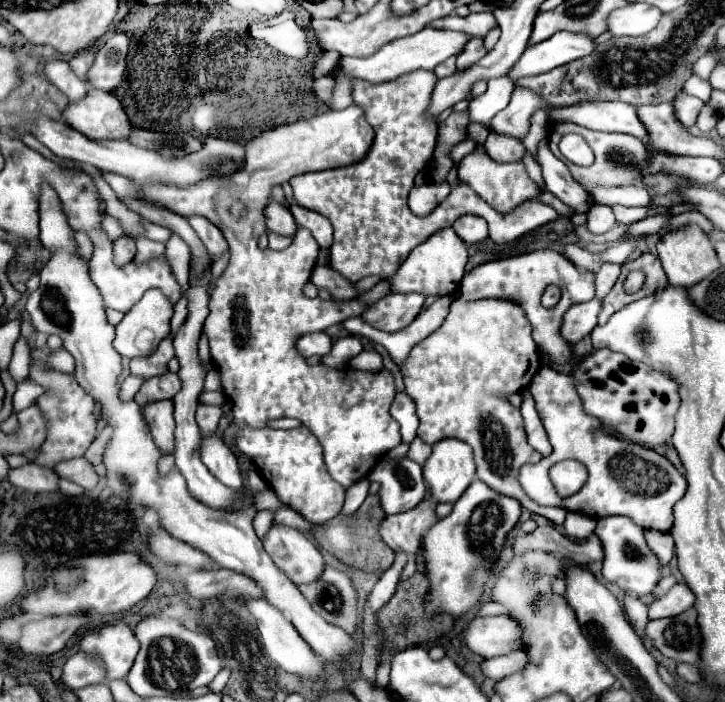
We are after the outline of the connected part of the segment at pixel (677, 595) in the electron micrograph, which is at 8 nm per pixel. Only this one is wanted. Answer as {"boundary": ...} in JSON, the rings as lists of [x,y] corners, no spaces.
{"boundary":[[[675,584],[667,594],[657,598],[649,606],[649,618],[657,620],[657,618],[679,616],[681,612],[689,610],[693,604],[695,604],[695,594],[689,590],[689,586],[687,584]]]}

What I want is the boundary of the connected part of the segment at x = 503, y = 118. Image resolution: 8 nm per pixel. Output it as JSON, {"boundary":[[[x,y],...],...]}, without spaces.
{"boundary":[[[517,86],[513,90],[513,96],[507,108],[503,108],[491,120],[491,130],[499,136],[511,136],[511,138],[523,140],[529,132],[529,118],[535,110],[547,112],[547,102],[543,102],[543,98],[535,98],[531,90],[523,90]]]}

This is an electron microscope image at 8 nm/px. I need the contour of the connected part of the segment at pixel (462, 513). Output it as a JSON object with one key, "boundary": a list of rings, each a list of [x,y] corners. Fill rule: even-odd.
{"boundary":[[[473,480],[465,494],[455,502],[453,512],[425,534],[421,550],[429,578],[429,592],[425,596],[425,610],[429,614],[451,614],[453,618],[461,618],[479,606],[491,570],[499,560],[507,534],[519,522],[521,510],[523,508],[515,498],[503,496],[489,486],[483,486],[483,482]]]}

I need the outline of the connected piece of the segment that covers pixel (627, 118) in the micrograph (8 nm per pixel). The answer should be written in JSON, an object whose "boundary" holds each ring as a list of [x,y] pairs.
{"boundary":[[[599,100],[599,102],[579,102],[573,106],[551,108],[549,118],[553,122],[573,122],[585,126],[589,130],[601,132],[623,132],[637,136],[641,140],[647,138],[647,130],[635,114],[631,104],[619,100]]]}

